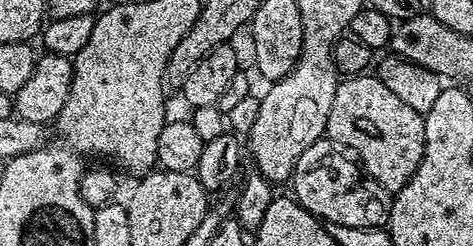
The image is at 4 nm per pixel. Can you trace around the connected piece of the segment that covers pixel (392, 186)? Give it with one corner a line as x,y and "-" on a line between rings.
348,76
346,79
340,80
337,91
333,95
333,111
329,111
326,136
336,146
346,147
350,150
361,162
367,176
377,183
381,183
381,187
385,187
388,193
394,195
407,186
409,179
415,174
423,158
423,148
425,147
424,114
413,111
413,107
407,106
402,99
397,99
397,95
393,95
393,91
389,91
389,87
385,87
385,83
381,83
378,76
367,76

